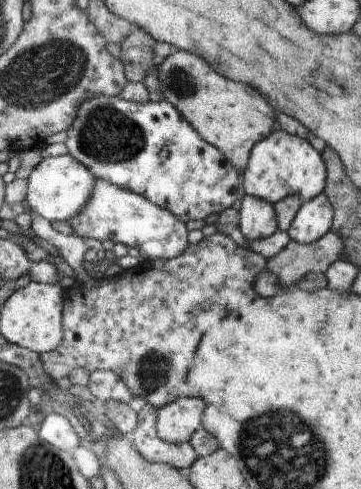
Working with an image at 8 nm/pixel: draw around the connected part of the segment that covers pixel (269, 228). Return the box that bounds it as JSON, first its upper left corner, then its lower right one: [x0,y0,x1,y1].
[238,196,278,241]

